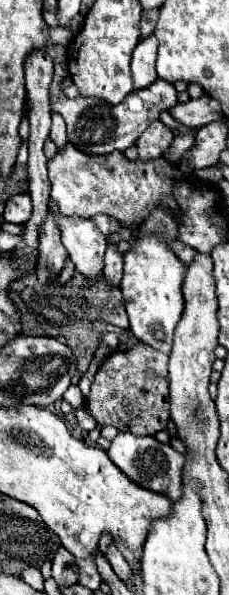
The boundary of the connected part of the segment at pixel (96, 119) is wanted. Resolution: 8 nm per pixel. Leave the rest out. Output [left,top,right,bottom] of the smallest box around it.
[51,66,177,156]

